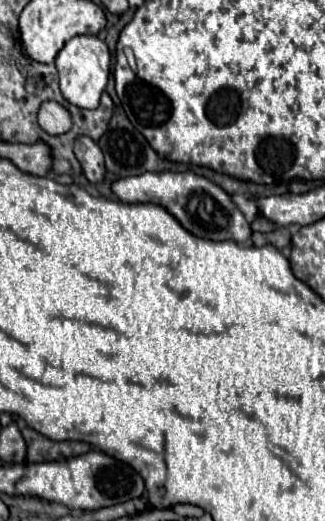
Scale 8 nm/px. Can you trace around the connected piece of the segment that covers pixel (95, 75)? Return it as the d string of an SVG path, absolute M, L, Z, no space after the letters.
M74 36L58 52L54 64L58 70L60 90L64 98L78 108L88 108L88 110L98 108L100 94L104 92L108 74L110 74L110 52L108 52L106 42L96 36Z

